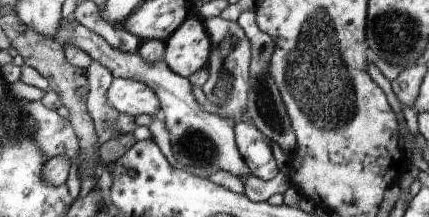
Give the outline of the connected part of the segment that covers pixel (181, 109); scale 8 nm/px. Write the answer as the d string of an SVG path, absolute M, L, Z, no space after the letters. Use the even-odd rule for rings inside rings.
M65 19L63 21L56 39L61 42L62 46L71 43L71 45L83 49L94 61L109 69L113 78L140 80L147 83L149 87L153 87L153 91L160 97L162 104L161 117L166 130L169 132L173 158L179 166L189 167L192 170L208 166L215 169L223 168L233 176L237 176L237 178L245 178L250 175L249 167L243 162L239 154L234 127L219 115L209 113L207 108L201 107L197 103L193 91L191 91L192 84L187 78L171 71L164 59L157 61L157 63L147 63L147 61L141 59L138 50L130 53L115 49L101 35L83 27L75 19L69 19L69 21Z

